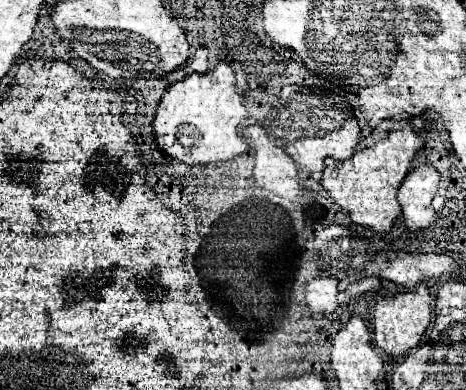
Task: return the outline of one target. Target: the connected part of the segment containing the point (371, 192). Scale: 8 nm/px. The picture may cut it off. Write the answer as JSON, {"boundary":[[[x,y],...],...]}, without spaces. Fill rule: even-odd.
{"boundary":[[[403,128],[397,132],[389,132],[387,138],[377,142],[371,148],[357,150],[351,158],[337,162],[327,162],[323,170],[323,186],[331,194],[331,198],[351,214],[355,224],[363,224],[373,228],[375,232],[387,232],[395,218],[401,214],[401,206],[397,200],[397,190],[407,176],[411,162],[417,150],[425,144],[427,134],[415,132],[411,128]]]}

